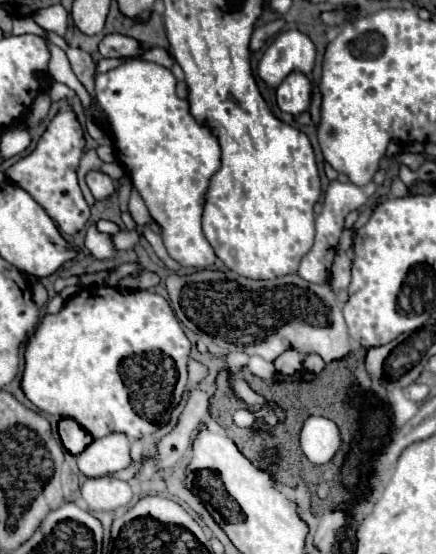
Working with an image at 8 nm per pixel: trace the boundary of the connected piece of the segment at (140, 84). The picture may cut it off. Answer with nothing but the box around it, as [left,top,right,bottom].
[87,62,221,268]

